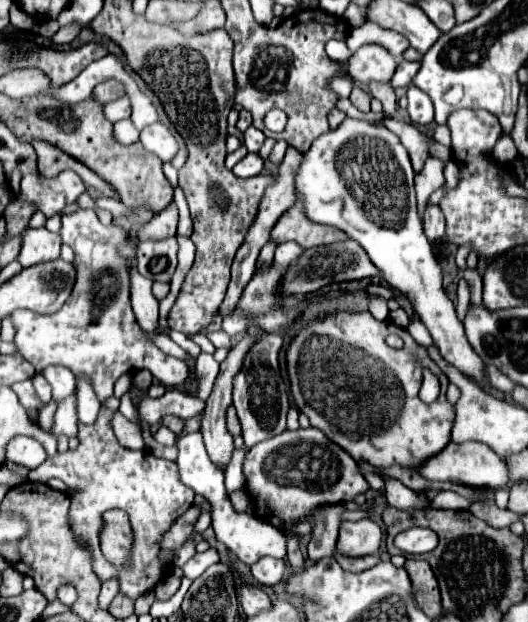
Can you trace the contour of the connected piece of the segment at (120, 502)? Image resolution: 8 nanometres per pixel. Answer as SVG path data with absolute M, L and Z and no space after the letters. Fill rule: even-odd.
M102 405L96 423L78 423L78 449L57 452L34 471L30 471L28 479L48 483L48 479L60 477L68 485L68 489L72 491L72 527L74 531L78 531L78 535L82 535L82 539L86 539L86 543L90 543L96 575L102 581L118 577L120 591L130 599L136 599L138 595L154 589L164 577L170 575L170 567L164 567L158 561L158 539L172 525L172 521L194 503L196 493L180 481L174 461L164 461L154 455L146 455L144 451L122 447L114 435L112 417L114 411ZM108 509L122 509L130 517L134 543L130 551L128 573L118 573L118 569L110 561L106 561L100 549L99 535L104 527L102 513Z

